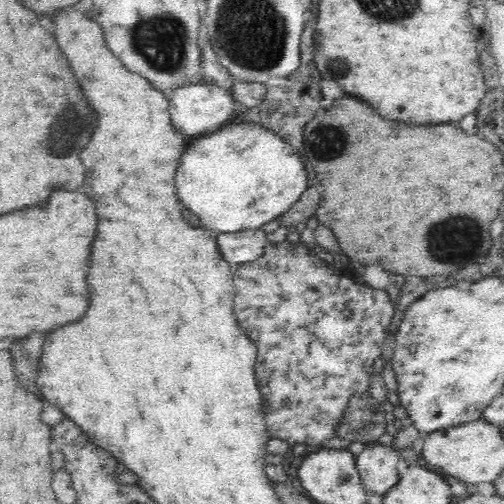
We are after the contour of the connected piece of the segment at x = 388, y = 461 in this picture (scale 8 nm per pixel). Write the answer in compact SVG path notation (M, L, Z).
M378 441L369 442L356 454L357 470L367 492L384 496L398 484L398 461L400 455L392 446Z

